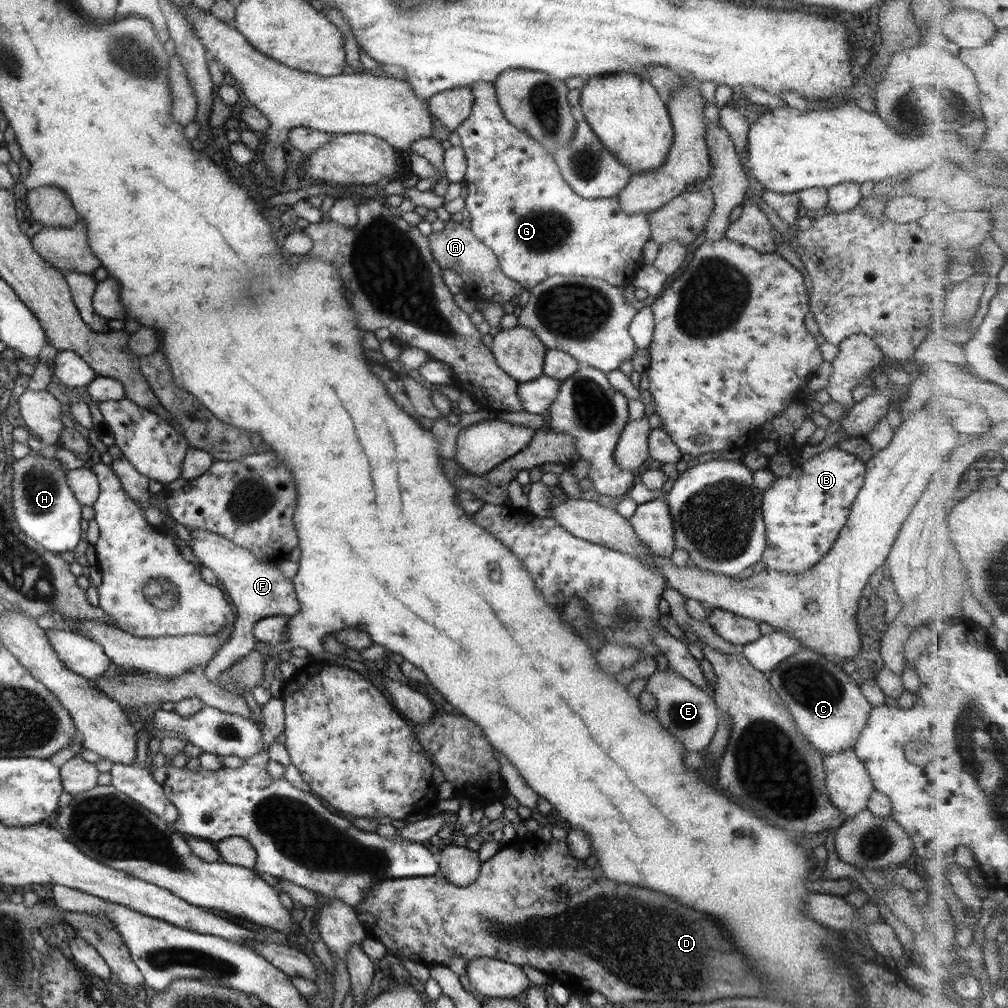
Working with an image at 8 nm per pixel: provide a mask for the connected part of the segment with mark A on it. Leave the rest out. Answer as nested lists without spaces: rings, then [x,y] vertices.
[[[448,221],[442,231],[429,234],[427,239],[432,256],[438,266],[442,269],[449,268],[462,278],[462,283],[464,283],[462,290],[471,298],[488,300],[488,302],[494,302],[496,305],[502,305],[505,302],[517,302],[523,287],[505,276],[494,251],[480,242],[471,229],[463,226],[462,223]]]

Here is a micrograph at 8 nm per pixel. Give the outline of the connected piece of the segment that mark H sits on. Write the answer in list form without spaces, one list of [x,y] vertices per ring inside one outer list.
[[[30,451],[26,457],[14,460],[14,480],[12,481],[12,500],[15,504],[16,520],[20,529],[52,553],[72,552],[82,540],[82,504],[76,501],[63,464],[57,458],[47,458]]]

